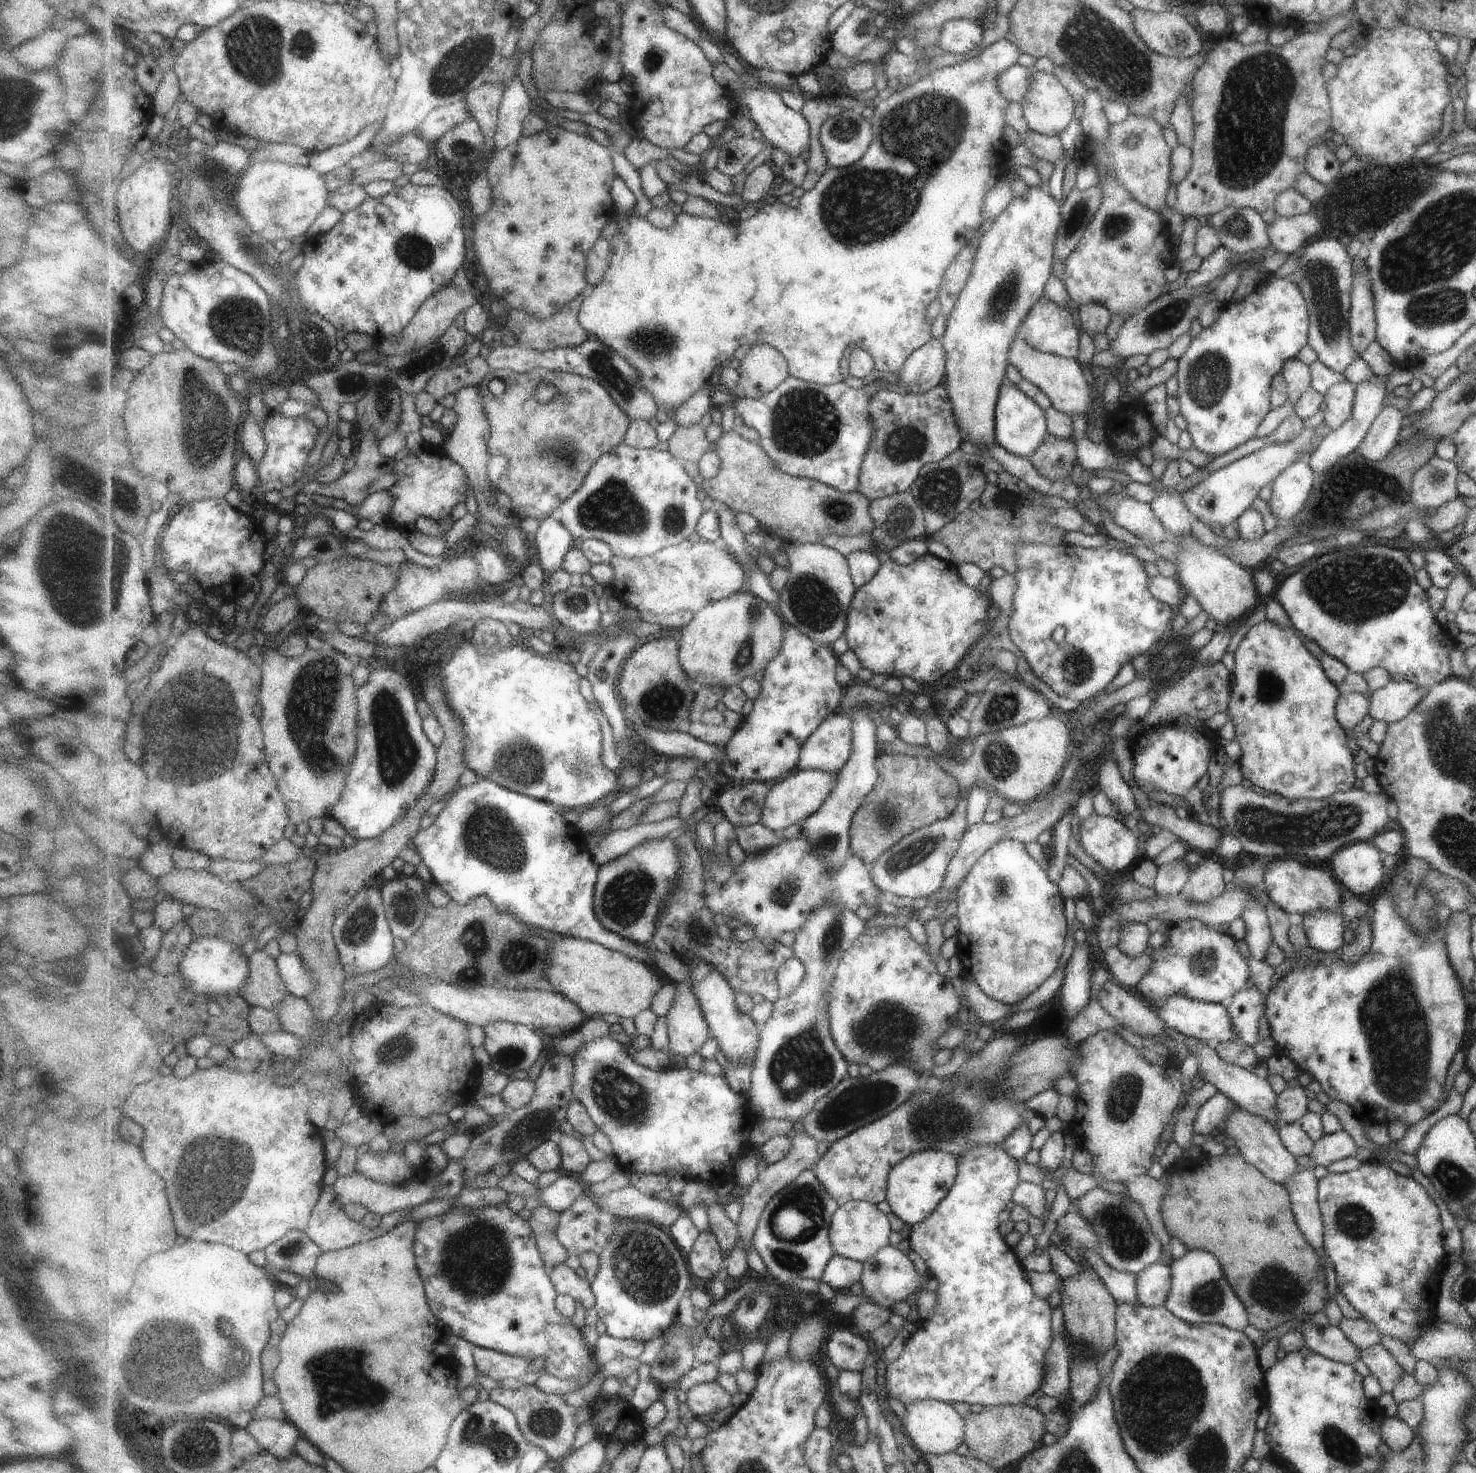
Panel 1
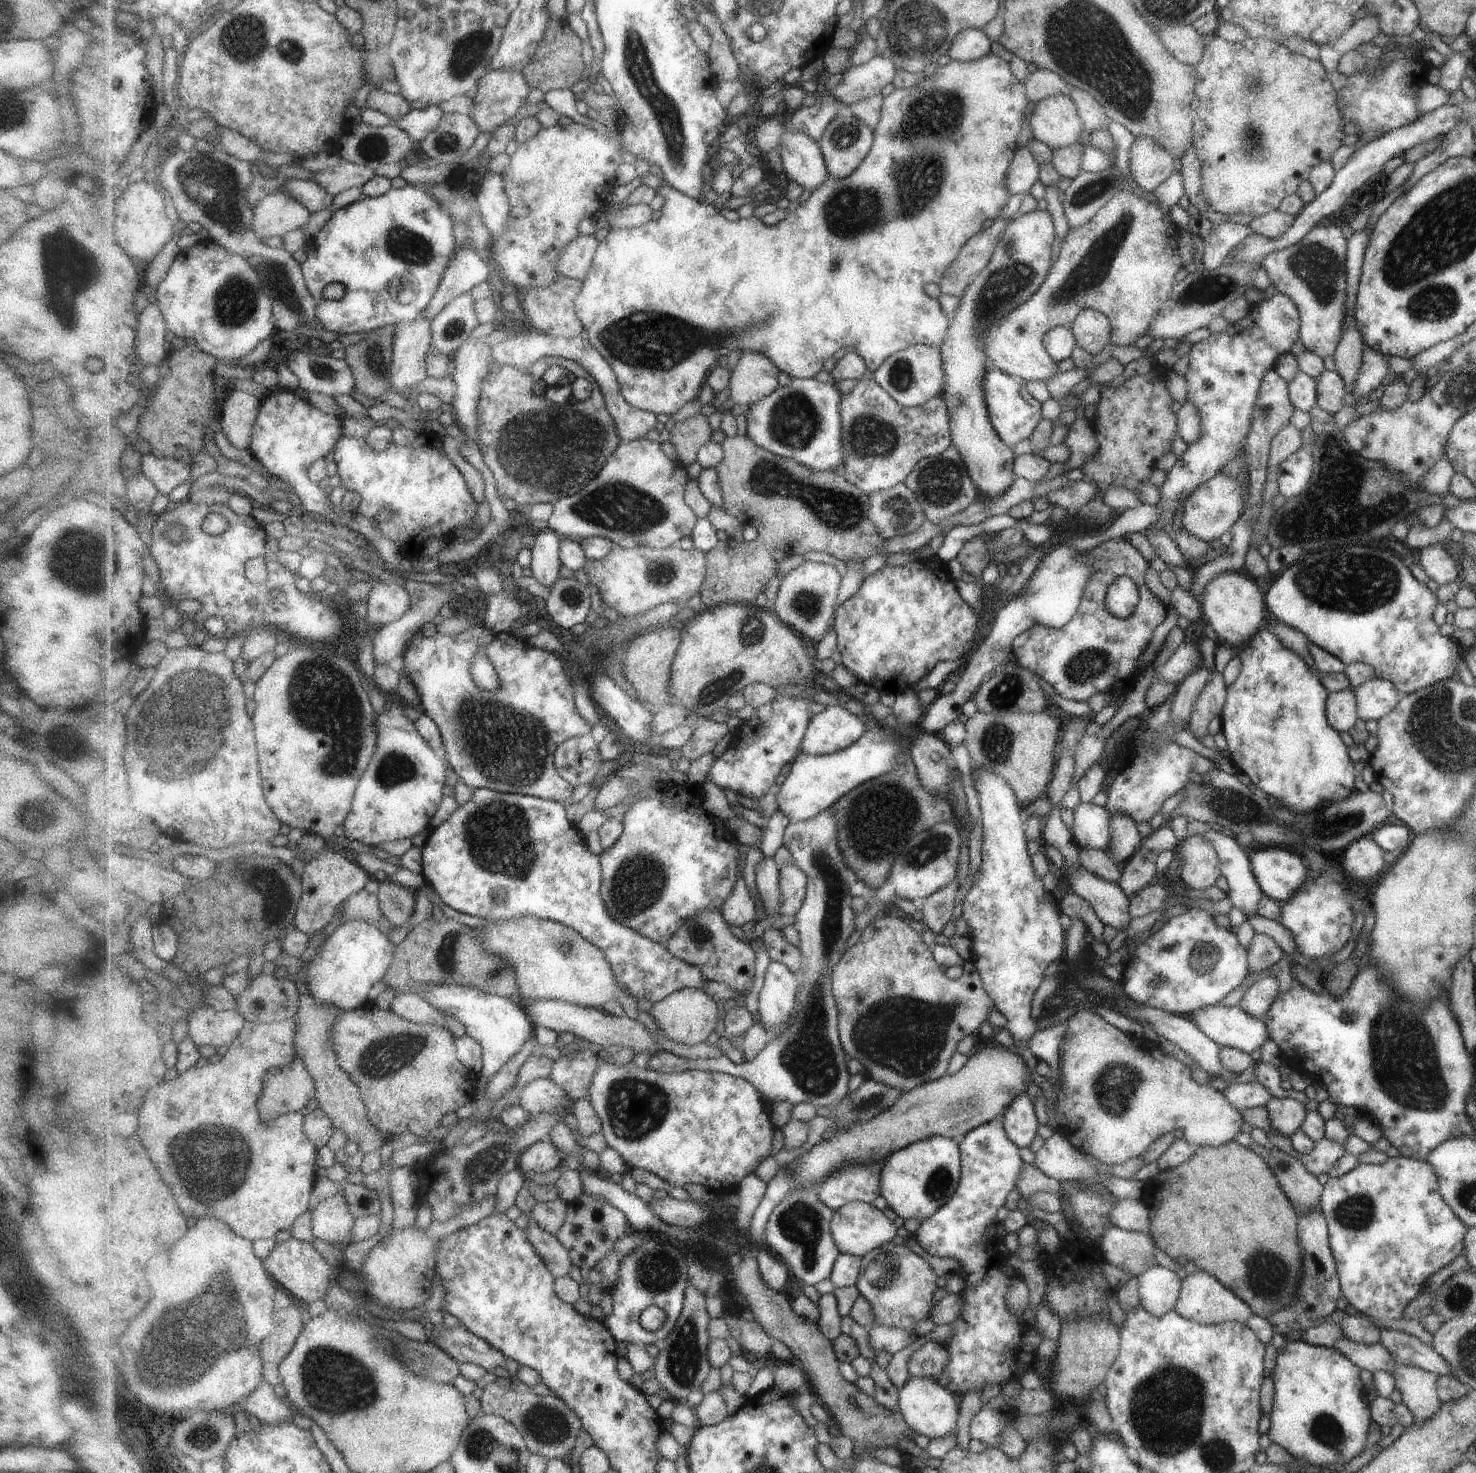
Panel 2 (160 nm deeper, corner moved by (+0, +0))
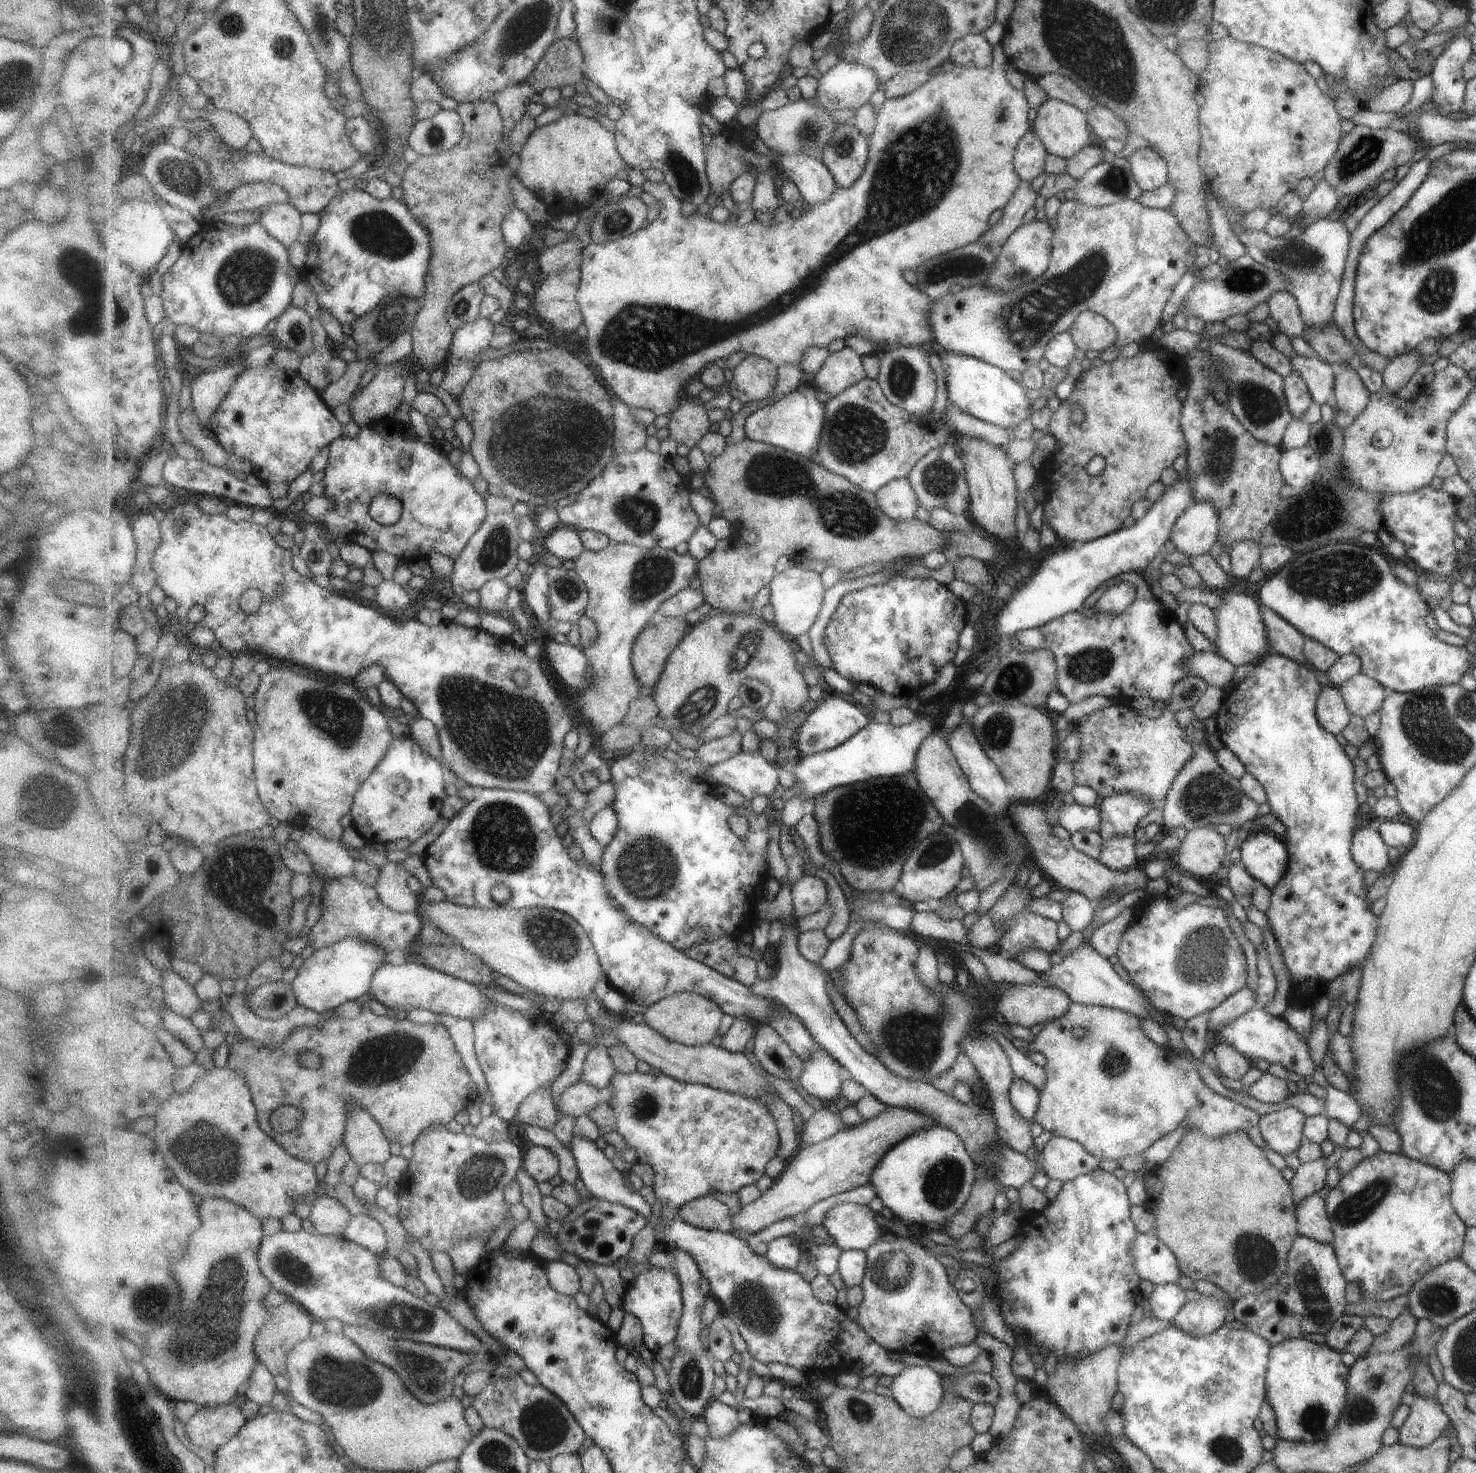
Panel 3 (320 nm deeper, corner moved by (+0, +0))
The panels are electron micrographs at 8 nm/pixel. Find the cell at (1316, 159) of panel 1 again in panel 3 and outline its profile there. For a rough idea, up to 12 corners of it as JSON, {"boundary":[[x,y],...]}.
{"boundary":[[1321,179],[1302,199],[1300,216],[1325,219],[1339,199]]}

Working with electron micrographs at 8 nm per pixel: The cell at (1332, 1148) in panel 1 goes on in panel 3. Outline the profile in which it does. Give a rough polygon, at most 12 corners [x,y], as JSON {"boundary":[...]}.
{"boundary":[[1324,1159],[1301,1163],[1290,1184],[1294,1208],[1321,1190]]}

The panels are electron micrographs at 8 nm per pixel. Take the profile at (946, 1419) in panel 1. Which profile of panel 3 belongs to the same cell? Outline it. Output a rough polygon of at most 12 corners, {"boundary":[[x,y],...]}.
{"boundary":[[909,1365],[889,1385],[912,1417],[940,1407],[946,1390],[931,1366]]}

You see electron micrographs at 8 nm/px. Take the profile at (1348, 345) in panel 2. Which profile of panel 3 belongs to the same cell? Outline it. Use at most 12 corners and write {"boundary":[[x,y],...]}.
{"boundary":[[1355,365],[1334,366],[1332,422],[1340,429],[1365,408],[1370,393]]}

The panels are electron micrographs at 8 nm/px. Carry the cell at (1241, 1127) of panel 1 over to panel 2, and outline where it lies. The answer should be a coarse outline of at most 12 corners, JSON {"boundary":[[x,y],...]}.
{"boundary":[[1277,1148],[1264,1161],[1298,1217],[1318,1210],[1322,1185]]}

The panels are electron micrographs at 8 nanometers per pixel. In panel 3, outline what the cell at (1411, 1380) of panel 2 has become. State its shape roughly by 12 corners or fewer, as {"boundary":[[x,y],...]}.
{"boundary":[[1411,1395],[1398,1442],[1427,1446],[1449,1424],[1433,1399]]}

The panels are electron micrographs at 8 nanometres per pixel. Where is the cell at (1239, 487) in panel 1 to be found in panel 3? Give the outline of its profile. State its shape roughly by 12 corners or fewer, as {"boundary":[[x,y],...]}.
{"boundary":[[1193,501],[1173,521],[1169,540],[1185,556],[1207,553],[1218,516]]}

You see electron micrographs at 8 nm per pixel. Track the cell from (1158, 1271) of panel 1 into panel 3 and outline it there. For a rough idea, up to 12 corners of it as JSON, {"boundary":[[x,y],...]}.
{"boundary":[[1155,1283],[1143,1297],[1154,1318],[1171,1322],[1188,1291]]}

